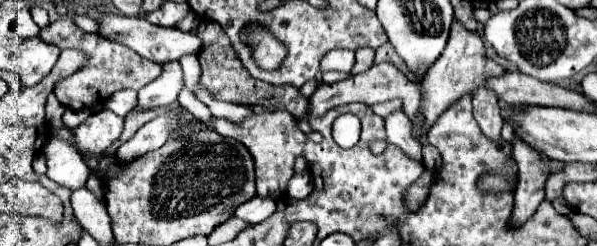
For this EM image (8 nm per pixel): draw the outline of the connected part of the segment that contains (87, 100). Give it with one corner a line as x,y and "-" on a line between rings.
62,17
62,19
46,25
44,29
40,29
38,37
42,41
52,43
52,45
62,47
62,49
64,47
82,49
88,55
88,63
82,69
78,69
70,77
56,81
56,85
54,85
54,95
58,97
58,101
66,109
74,109
74,111
90,109
90,107
94,107
94,103
104,103
116,91
122,91
122,89
138,91
140,87
148,85
150,81
154,81
162,73
162,65
158,65
154,61
146,61
144,57
140,57
132,49
126,49
124,45
118,45
114,41
106,41
106,39
92,35
92,33
82,33
70,17

